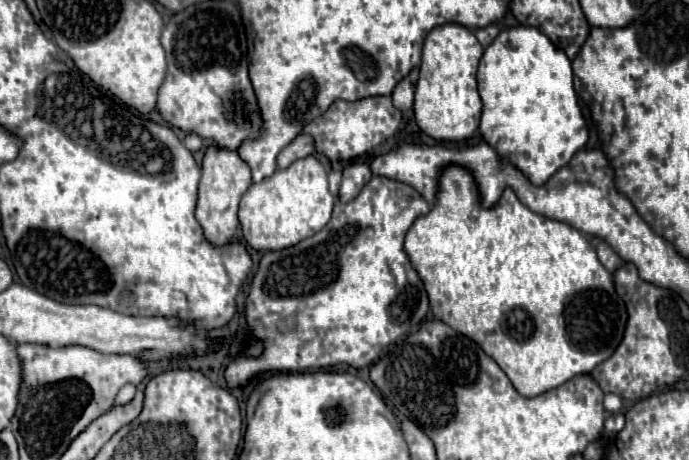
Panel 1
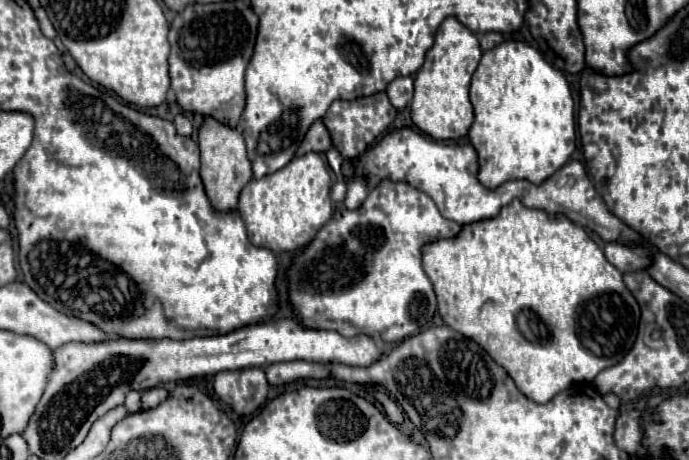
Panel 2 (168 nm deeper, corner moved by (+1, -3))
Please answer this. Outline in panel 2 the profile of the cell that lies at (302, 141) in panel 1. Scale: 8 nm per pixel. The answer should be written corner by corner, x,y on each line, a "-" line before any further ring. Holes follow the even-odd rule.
317,120
311,124
309,132
305,134
299,150
297,150
297,156
303,156
307,152
327,152
331,148
331,136
329,136
329,130
325,128
323,120

